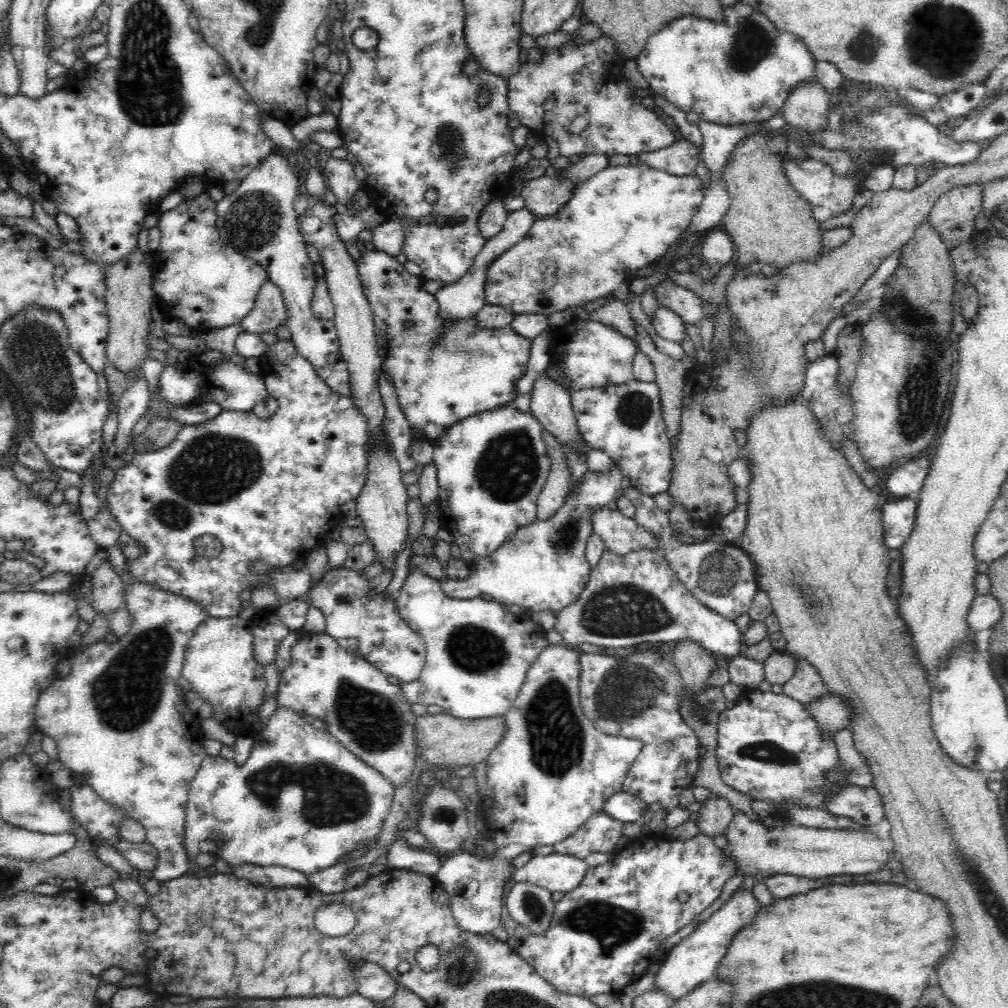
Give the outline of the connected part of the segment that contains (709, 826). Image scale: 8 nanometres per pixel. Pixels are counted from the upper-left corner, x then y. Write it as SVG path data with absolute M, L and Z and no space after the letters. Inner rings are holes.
M710 797L699 810L696 827L698 832L712 838L724 835L734 815L735 812L726 799Z

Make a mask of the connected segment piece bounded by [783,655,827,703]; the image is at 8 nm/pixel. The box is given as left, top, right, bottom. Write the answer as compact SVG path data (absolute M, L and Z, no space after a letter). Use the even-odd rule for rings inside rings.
M794 655L794 659L796 659L796 670L794 676L783 684L783 693L801 703L808 703L816 696L825 694L826 684L818 669L799 656Z

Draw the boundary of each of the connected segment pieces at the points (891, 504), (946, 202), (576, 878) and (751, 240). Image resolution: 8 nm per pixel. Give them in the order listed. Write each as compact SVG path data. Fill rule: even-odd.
M908 496L882 502L882 522L884 545L888 550L899 550L913 531L916 498Z
M983 183L957 186L946 191L931 208L926 221L939 234L946 249L965 244L974 231L974 220L980 213Z
M550 854L535 856L524 866L512 872L515 882L531 882L550 892L569 893L586 876L589 866L584 859L571 855Z
M759 133L750 134L734 147L722 170L722 179L726 183L731 205L721 224L724 224L725 232L731 237L738 267L746 267L756 262L762 266L773 264L777 272L782 272L794 263L815 263L827 254L828 250L824 250L822 245L822 236L826 231L814 218L812 207L786 179L783 172L783 155L770 152L766 137Z

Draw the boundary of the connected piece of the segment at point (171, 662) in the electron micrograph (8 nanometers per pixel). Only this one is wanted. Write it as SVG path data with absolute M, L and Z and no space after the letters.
M118 545L107 550L109 563L123 583L125 608L132 618L130 632L118 642L96 644L88 650L74 652L70 674L56 679L38 696L35 706L35 725L38 731L53 738L59 760L69 768L77 783L91 786L106 802L123 808L129 818L139 822L147 832L147 842L157 848L158 866L149 873L160 883L182 876L190 862L184 849L184 820L189 786L207 756L190 756L190 744L200 734L201 720L178 695L177 682L181 677L186 648L195 630L210 618L202 605L190 598L176 595L150 583L136 581L127 571L126 558Z

